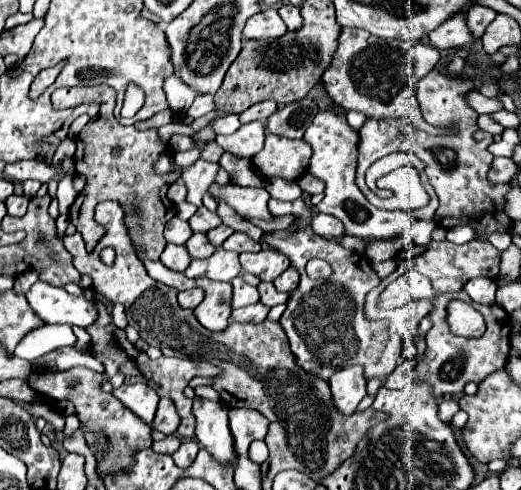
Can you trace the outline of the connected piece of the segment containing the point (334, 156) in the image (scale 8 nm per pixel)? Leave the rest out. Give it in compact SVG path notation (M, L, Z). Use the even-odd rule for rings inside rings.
M322 111L314 117L312 125L306 129L304 137L306 143L312 145L314 155L310 159L310 173L326 183L324 199L316 205L316 211L334 215L346 225L348 235L360 235L364 239L396 239L401 238L403 248L414 245L410 237L404 236L404 231L412 223L412 219L418 219L420 215L414 211L380 211L368 199L362 195L358 185L354 183L354 171L356 171L356 141L358 135L350 129L346 123L346 117L334 115L332 111Z

